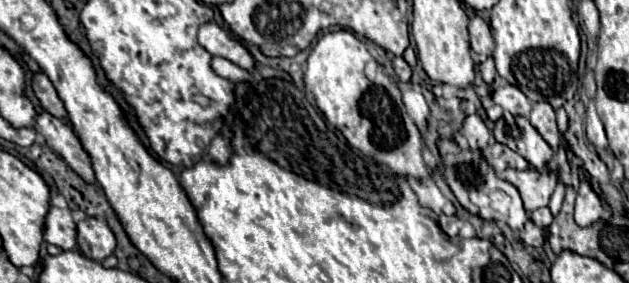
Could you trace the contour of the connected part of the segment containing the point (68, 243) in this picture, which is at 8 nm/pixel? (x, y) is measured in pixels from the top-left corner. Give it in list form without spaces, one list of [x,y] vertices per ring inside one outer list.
[[[50,206],[44,218],[44,240],[62,250],[76,248],[76,224],[72,220],[70,208]]]

